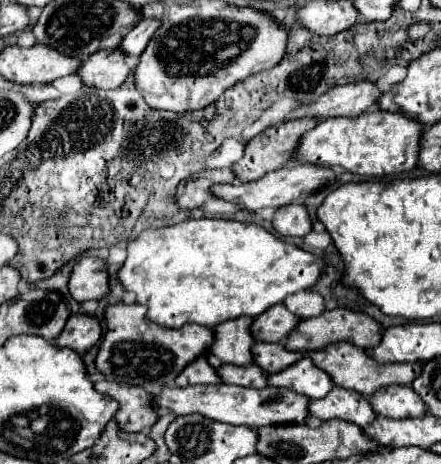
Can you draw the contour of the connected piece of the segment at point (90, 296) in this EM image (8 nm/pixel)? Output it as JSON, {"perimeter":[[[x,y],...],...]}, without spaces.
{"perimeter":[[[81,258],[71,272],[69,292],[77,302],[101,300],[109,292],[109,272],[101,258]]]}

